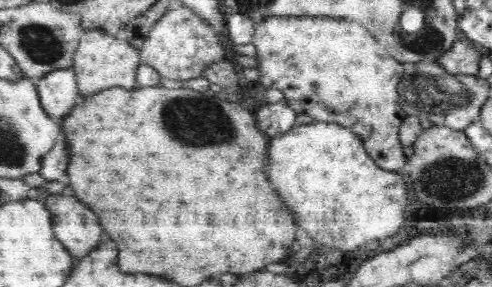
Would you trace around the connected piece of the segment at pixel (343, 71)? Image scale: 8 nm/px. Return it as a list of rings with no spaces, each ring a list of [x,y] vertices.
[[[268,17],[262,23],[255,26],[251,43],[255,45],[257,51],[255,57],[259,61],[259,65],[256,68],[259,70],[260,83],[266,88],[280,89],[282,91],[284,94],[283,102],[296,112],[296,125],[306,125],[314,122],[341,125],[350,129],[352,133],[355,133],[362,140],[368,155],[382,169],[396,172],[406,165],[407,158],[404,156],[404,147],[399,140],[399,129],[407,114],[400,107],[398,92],[396,92],[396,87],[398,87],[398,83],[400,83],[402,75],[404,75],[404,68],[402,68],[402,64],[399,61],[396,61],[395,57],[390,57],[389,50],[384,49],[384,46],[377,39],[374,39],[362,25],[352,23],[352,21],[344,21],[344,19],[332,19],[332,17]]]

